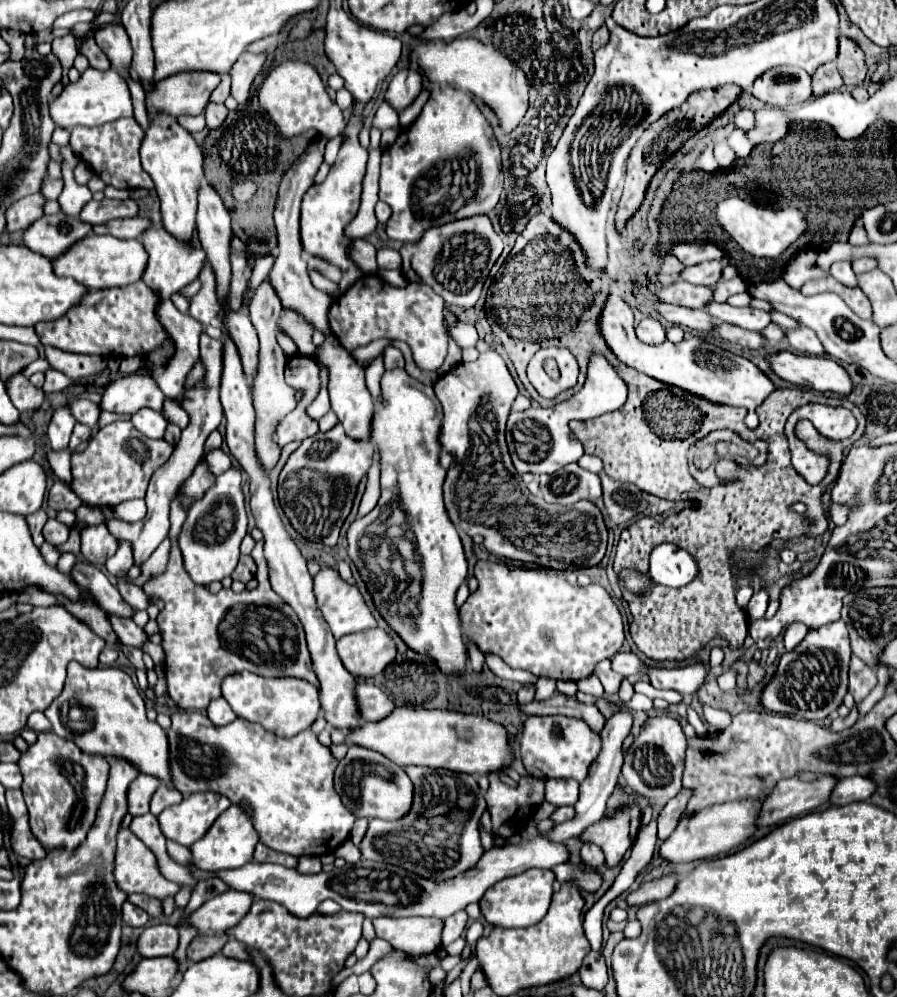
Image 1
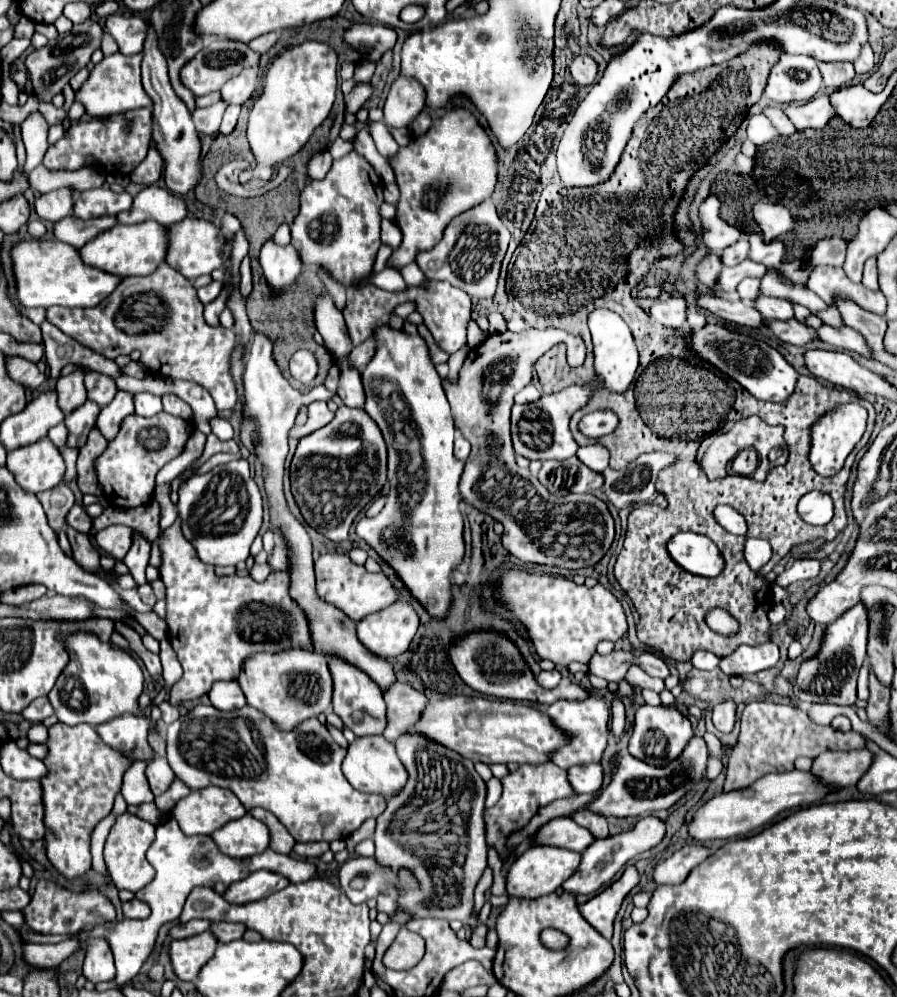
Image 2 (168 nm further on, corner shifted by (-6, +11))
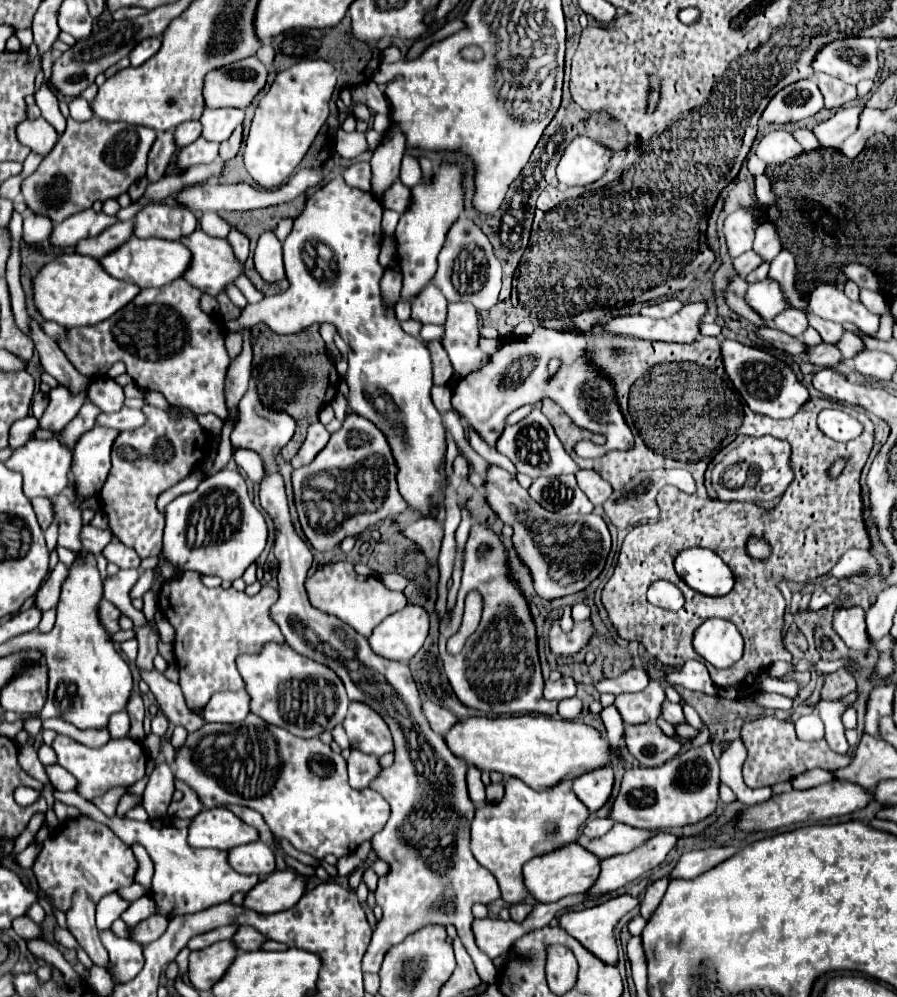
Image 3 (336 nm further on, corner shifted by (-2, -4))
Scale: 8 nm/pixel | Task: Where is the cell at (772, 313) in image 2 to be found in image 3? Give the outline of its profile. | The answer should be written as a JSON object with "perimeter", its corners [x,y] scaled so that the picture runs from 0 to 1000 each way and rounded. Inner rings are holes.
{"perimeter":[[[878,309],[872,315],[867,315],[863,319],[863,327],[872,333],[878,333],[881,337],[892,339],[896,335],[896,331],[903,327],[901,319],[896,315],[896,311],[887,311],[887,309]]]}

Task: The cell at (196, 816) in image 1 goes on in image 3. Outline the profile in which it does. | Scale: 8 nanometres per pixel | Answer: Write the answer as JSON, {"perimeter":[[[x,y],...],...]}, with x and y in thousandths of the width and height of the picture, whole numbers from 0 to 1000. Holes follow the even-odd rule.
{"perimeter":[[[236,810],[223,814],[210,835],[210,847],[216,851],[256,853],[270,847],[290,843],[288,832],[272,826],[252,810]]]}

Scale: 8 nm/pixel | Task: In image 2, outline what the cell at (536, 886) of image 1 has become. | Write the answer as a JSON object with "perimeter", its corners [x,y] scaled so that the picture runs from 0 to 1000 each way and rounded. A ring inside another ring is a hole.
{"perimeter":[[[591,850],[564,874],[564,896],[569,902],[600,902],[618,896],[644,870],[647,856],[622,850]]]}

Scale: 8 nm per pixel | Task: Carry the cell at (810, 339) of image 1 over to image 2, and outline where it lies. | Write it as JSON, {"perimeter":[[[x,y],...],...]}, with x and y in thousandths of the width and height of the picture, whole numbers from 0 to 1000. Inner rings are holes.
{"perimeter":[[[916,326],[912,332],[912,340],[932,348],[932,350],[939,350],[939,352],[954,352],[963,358],[970,358],[970,350],[965,348],[965,342],[961,340],[959,334],[954,334],[952,330],[945,330],[945,328],[925,328],[925,326]]]}

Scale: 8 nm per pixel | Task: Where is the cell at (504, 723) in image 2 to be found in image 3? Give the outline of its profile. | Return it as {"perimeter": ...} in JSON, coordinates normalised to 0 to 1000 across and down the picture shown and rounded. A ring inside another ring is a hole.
{"perimeter":[[[528,718],[504,728],[495,738],[502,752],[535,770],[537,774],[557,774],[580,780],[595,792],[609,792],[627,782],[640,782],[653,774],[680,768],[689,760],[676,738],[658,726],[627,722],[622,718]]]}

